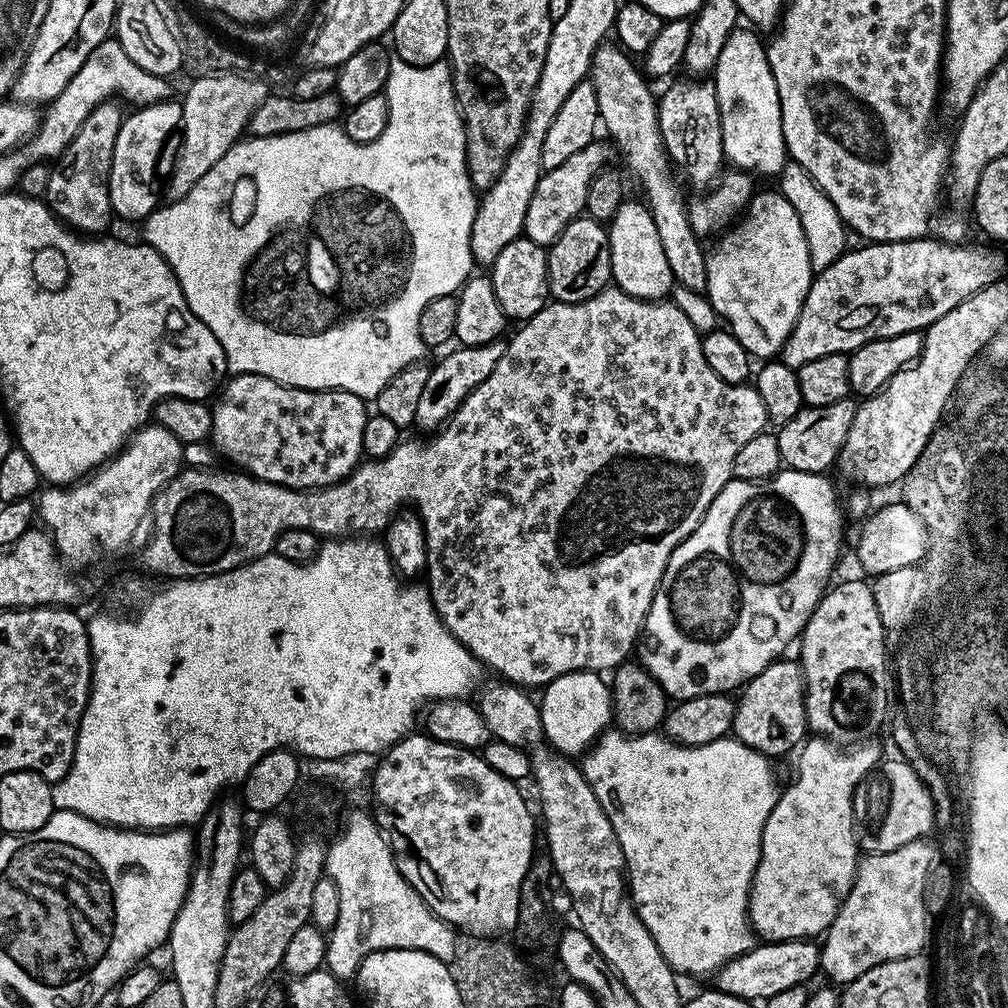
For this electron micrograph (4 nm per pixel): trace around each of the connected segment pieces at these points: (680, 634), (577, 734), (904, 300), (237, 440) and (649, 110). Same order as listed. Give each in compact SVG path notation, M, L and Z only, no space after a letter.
M793 468L781 470L768 480L729 480L718 498L710 502L702 522L690 535L679 544L670 554L670 562L660 579L660 586L656 589L654 598L650 602L650 610L644 619L642 629L643 639L638 644L638 660L645 670L662 686L662 690L673 701L698 698L702 694L715 692L731 693L732 688L739 689L741 685L753 680L766 666L770 666L776 659L784 656L784 651L792 640L803 633L806 622L814 614L821 596L829 587L828 579L836 568L836 559L840 556L840 520L842 522L842 508L836 505L836 492L828 481L827 475L819 472L799 472Z
M578 671L560 675L545 685L539 703L541 724L547 743L557 753L567 756L585 753L611 725L611 687L603 680L599 673Z
M939 238L903 240L889 244L865 243L864 248L845 251L826 270L815 273L794 330L788 336L779 359L786 366L797 369L814 358L843 352L851 354L871 340L890 338L894 334L920 332L938 322L954 306L966 302L978 290L996 283L1005 275L1004 264L992 248L967 248L967 243L946 244Z
M241 372L224 388L217 404L211 405L212 435L210 444L219 455L233 460L237 469L250 476L257 476L283 488L325 488L346 480L361 463L364 456L362 430L370 415L366 401L361 396L343 392L341 388L317 390L315 388L292 388L269 376Z
M606 42L596 48L588 75L595 88L599 121L616 142L627 166L640 180L673 279L692 291L705 293L708 287L707 255L689 221L686 199L672 176L671 159L661 137L657 97L653 96L647 84L649 81L637 63L635 66L633 59L619 45L610 44Z

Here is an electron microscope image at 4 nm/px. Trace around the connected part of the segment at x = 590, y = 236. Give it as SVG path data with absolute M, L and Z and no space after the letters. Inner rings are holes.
M581 214L569 222L566 230L547 249L548 291L553 301L577 304L594 298L612 280L608 228L599 220Z

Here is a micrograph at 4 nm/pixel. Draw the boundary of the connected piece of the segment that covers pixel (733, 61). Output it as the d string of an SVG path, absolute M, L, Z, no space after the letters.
M738 26L728 35L726 46L722 46L722 54L718 54L714 69L724 155L727 163L741 172L776 178L783 173L784 165L790 160L782 134L778 86L770 70L765 41L760 41L755 36L757 33L751 27L748 28Z

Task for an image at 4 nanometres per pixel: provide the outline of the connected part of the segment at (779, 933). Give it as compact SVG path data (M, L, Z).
M812 738L799 749L800 757L796 760L796 781L788 789L781 791L776 798L774 810L770 810L770 818L766 818L766 826L762 830L762 846L760 847L760 861L754 870L752 879L752 889L748 895L748 921L752 923L752 931L757 937L765 941L774 940L810 940L823 937L824 933L834 922L846 894L850 894L852 883L856 877L856 868L860 865L862 848L858 843L858 825L856 823L856 811L852 805L852 797L856 794L856 788L863 781L865 776L881 763L880 748L876 742L856 742L853 748L848 748L843 752L839 748L839 743L828 738Z

